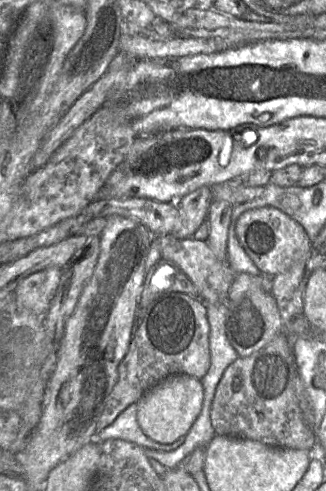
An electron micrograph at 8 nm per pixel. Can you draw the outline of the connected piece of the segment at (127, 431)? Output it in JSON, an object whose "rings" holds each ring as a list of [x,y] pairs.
{"rings":[[[136,403],[129,405],[118,415],[112,424],[99,433],[99,440],[124,439],[143,448],[159,451],[173,451],[184,443],[186,436],[181,437],[171,444],[161,444],[153,441],[144,433],[138,423],[137,408],[138,405]]]}

